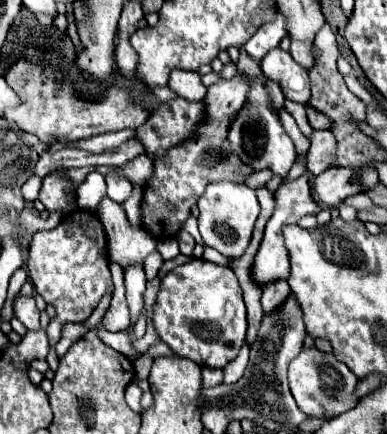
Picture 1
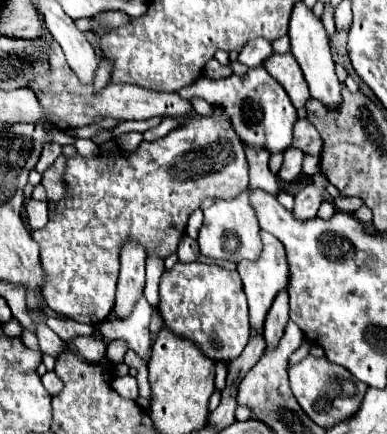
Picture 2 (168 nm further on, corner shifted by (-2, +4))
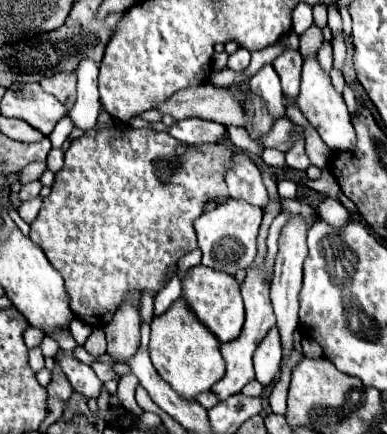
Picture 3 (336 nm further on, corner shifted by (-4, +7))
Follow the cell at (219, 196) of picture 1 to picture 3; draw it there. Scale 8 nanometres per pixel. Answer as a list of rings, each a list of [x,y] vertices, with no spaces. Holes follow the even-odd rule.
[[[228,198],[214,210],[202,214],[194,222],[198,234],[198,246],[202,250],[202,264],[228,274],[236,274],[238,270],[248,268],[258,252],[260,222],[262,222],[262,208],[252,206],[246,200],[234,200],[234,198]]]

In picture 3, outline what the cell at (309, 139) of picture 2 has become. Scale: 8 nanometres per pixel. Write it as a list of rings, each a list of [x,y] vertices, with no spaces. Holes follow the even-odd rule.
[[[280,118],[274,122],[270,134],[266,134],[262,142],[266,148],[276,148],[276,150],[288,152],[298,140],[306,140],[304,128],[290,122],[288,118]]]

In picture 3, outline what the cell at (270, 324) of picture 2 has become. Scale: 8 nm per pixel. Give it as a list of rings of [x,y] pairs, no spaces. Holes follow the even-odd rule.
[[[274,326],[254,352],[256,380],[262,386],[268,386],[274,382],[274,378],[280,372],[280,360],[282,360],[282,344],[280,344],[280,334],[276,332],[276,326]]]

